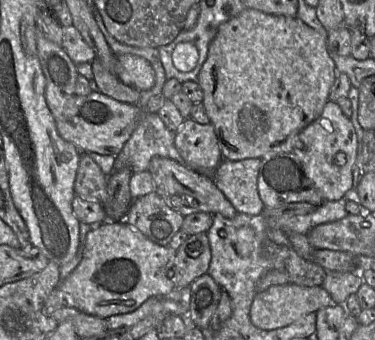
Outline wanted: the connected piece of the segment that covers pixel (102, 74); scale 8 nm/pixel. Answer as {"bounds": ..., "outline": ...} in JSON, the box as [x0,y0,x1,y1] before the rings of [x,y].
{"bounds":[91,57,140,104],"outline":[[[95,57],[91,63],[92,72],[98,91],[122,103],[136,104],[140,98],[140,91],[125,85],[118,77],[101,64]]]}

